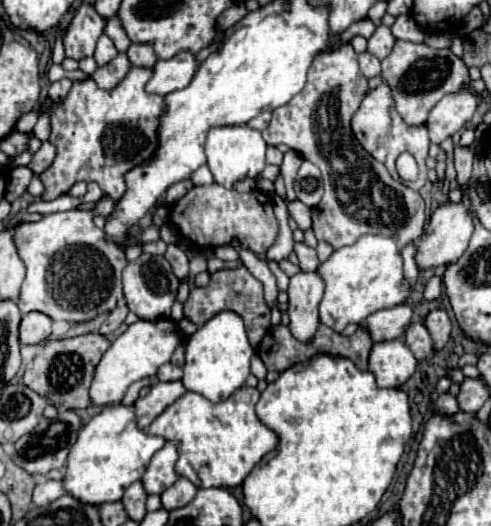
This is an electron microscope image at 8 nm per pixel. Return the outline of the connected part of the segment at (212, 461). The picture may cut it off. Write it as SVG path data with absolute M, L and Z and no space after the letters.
M242 387L220 403L212 403L200 393L186 391L168 405L146 431L176 445L176 473L196 487L238 487L252 467L278 445L278 435L262 425L254 413L258 397L260 391L256 387Z

